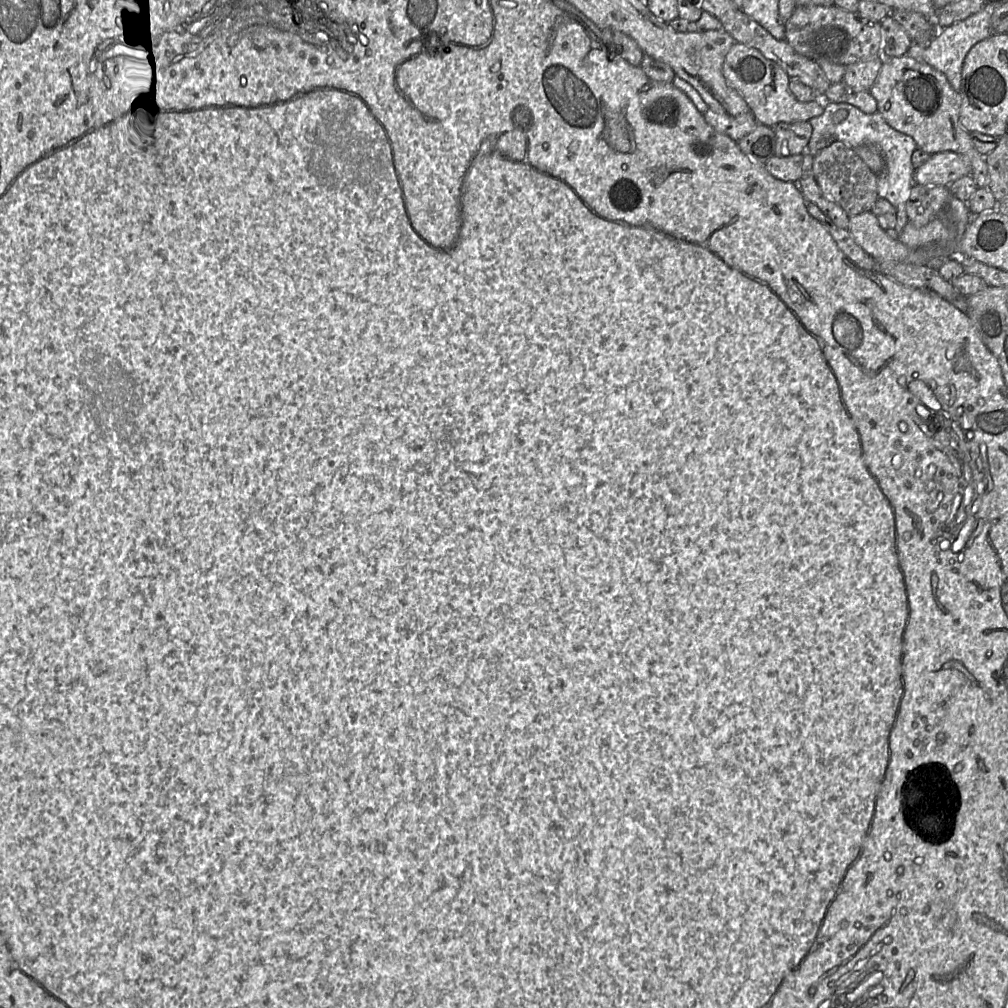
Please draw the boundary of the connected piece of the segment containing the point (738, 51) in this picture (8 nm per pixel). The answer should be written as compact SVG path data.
M735 42L725 57L722 71L727 84L744 98L760 124L774 127L781 122L809 121L824 111L823 99L798 101L789 89L790 77L785 70L754 47Z

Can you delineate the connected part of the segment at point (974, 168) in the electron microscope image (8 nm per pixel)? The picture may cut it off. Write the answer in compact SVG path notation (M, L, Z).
M917 55L883 57L879 73L869 91L877 102L877 111L891 127L911 136L918 148L931 155L954 152L966 156L977 186L989 188L985 156L975 149L971 133L960 124L961 96L944 73L923 62Z

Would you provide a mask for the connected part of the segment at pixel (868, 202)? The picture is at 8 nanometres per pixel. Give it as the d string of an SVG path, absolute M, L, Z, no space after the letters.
M839 140L833 141L814 156L813 173L823 195L841 206L849 217L872 211L879 198L877 175L868 168L853 148Z

